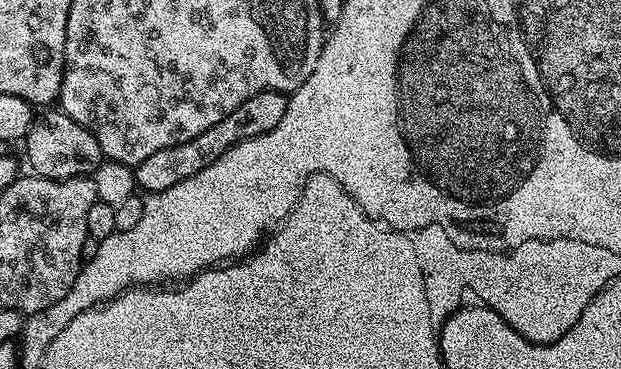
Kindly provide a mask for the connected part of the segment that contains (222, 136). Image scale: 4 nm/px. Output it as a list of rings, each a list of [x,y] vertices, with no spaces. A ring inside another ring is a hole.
[[[280,90],[255,92],[251,100],[243,100],[243,104],[235,108],[235,112],[223,116],[219,124],[214,124],[212,128],[207,128],[207,132],[195,136],[195,140],[187,140],[171,148],[159,148],[159,152],[147,156],[147,160],[140,162],[133,170],[138,187],[145,194],[154,194],[155,192],[167,192],[167,188],[175,188],[175,184],[183,184],[183,180],[195,176],[195,172],[203,172],[203,168],[215,164],[219,156],[227,152],[227,148],[235,148],[243,140],[251,140],[255,136],[263,136],[271,132],[271,128],[275,128],[279,120],[283,120],[283,116],[289,114],[287,112],[289,100],[290,95]]]

